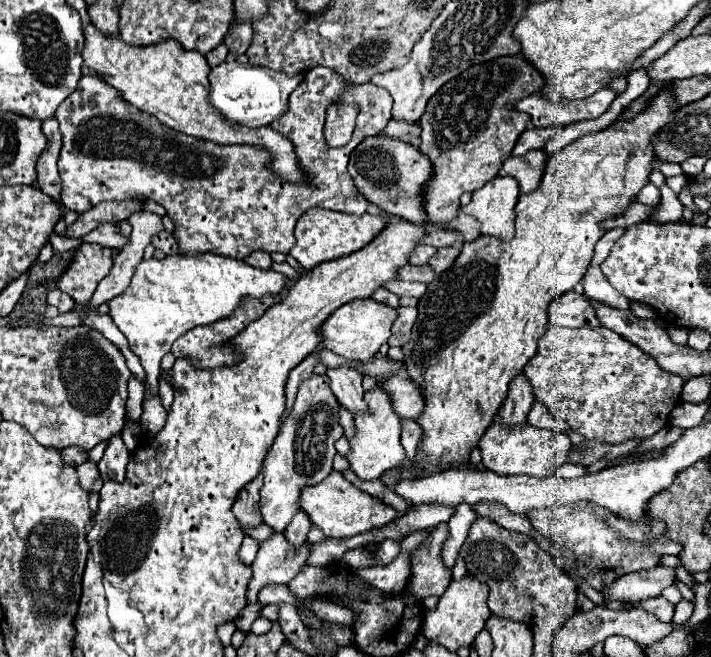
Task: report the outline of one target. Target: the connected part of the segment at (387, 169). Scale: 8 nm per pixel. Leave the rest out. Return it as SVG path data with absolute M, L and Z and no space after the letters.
M389 136L367 138L353 150L349 174L355 180L357 190L383 212L405 218L413 224L425 224L425 202L421 202L421 190L425 190L429 178L433 176L433 164L409 142Z

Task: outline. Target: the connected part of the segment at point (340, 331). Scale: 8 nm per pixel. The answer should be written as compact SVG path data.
M371 298L347 302L345 306L339 306L327 318L327 322L323 322L323 330L319 330L321 336L323 336L321 344L327 350L343 356L349 362L353 362L353 360L355 362L367 362L377 354L379 346L389 340L389 328L391 328L395 318L397 318L397 312L393 308L379 304Z

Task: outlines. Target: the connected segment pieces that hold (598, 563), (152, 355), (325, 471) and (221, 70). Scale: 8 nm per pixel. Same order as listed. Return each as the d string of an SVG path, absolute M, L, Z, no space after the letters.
M581 502L573 506L529 510L525 516L541 536L551 540L557 568L575 582L585 580L597 592L603 592L623 574L651 570L661 564L663 556L679 556L681 552L681 542L673 542L665 534L667 526L649 514L645 514L641 522L625 522L625 518L617 518L601 506Z
M221 254L201 256L167 256L163 260L143 260L129 288L109 300L109 316L113 324L125 334L129 348L139 356L141 366L147 372L145 398L159 394L159 364L161 358L171 350L171 344L195 326L211 324L231 316L241 304L241 296L265 296L281 294L287 278L273 270L253 268L241 260L233 260Z
M325 374L311 376L299 386L293 412L281 424L281 430L266 454L261 470L264 478L257 510L263 524L267 524L275 534L283 532L297 514L301 488L317 484L333 472L333 456L337 454L335 442L343 436L337 414L339 402L329 390L329 378L325 378Z
M221 62L211 68L209 84L211 84L211 104L229 120L247 126L259 128L269 126L273 120L285 114L289 104L289 94L299 86L303 74L287 76L283 72L273 72L269 68L239 64L239 62Z

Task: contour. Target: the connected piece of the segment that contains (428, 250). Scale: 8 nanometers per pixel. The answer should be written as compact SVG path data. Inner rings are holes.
M419 244L413 248L411 256L409 256L409 264L427 264L427 260L437 252L437 248L433 246L425 246L425 244Z

